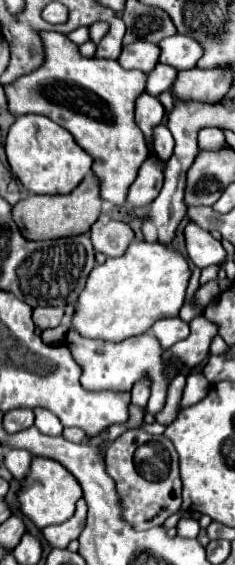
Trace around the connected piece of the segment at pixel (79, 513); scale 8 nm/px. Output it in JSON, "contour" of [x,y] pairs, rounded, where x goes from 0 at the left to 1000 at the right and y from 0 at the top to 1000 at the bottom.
{"contour":[[[340,883],[332,897],[323,897],[323,908],[315,908],[306,919],[289,919],[264,929],[213,929],[213,933],[179,936],[196,958],[221,968],[264,968],[264,972],[289,968],[289,961],[306,954],[332,954],[332,947],[349,943],[349,933],[366,929],[366,908],[374,908],[374,897],[357,894],[357,883]]]}

